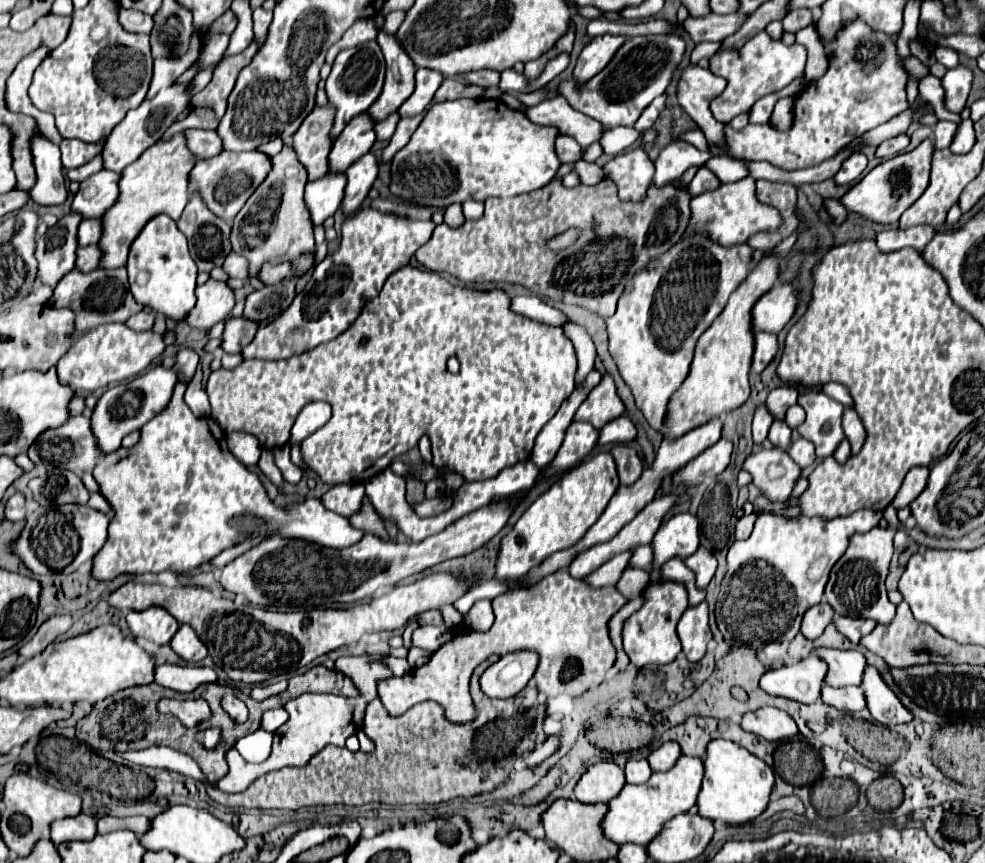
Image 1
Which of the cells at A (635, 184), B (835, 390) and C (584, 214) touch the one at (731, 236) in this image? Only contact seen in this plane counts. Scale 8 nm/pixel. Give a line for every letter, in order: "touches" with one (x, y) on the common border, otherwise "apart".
A: apart
B: apart
C: touches (690, 215)

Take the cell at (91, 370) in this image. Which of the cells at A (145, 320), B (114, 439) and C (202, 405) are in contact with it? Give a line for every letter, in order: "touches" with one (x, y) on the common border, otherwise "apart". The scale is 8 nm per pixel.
A: touches (135, 330)
B: touches (124, 381)
C: apart

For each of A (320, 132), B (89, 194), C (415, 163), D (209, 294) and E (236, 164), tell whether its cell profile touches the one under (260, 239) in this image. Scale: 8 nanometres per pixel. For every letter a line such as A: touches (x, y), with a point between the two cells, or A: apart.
A: touches (299, 159)
B: apart
C: apart
D: apart
E: touches (252, 191)

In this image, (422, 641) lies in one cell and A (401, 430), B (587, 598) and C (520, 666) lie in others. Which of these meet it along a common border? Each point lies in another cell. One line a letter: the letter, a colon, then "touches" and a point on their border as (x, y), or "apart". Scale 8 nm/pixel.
A: apart
B: touches (446, 643)
C: apart

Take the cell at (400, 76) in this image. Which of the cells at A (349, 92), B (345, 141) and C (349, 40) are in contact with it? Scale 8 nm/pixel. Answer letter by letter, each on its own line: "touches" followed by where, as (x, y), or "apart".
A: touches (385, 73)
B: touches (371, 116)
C: touches (375, 28)

